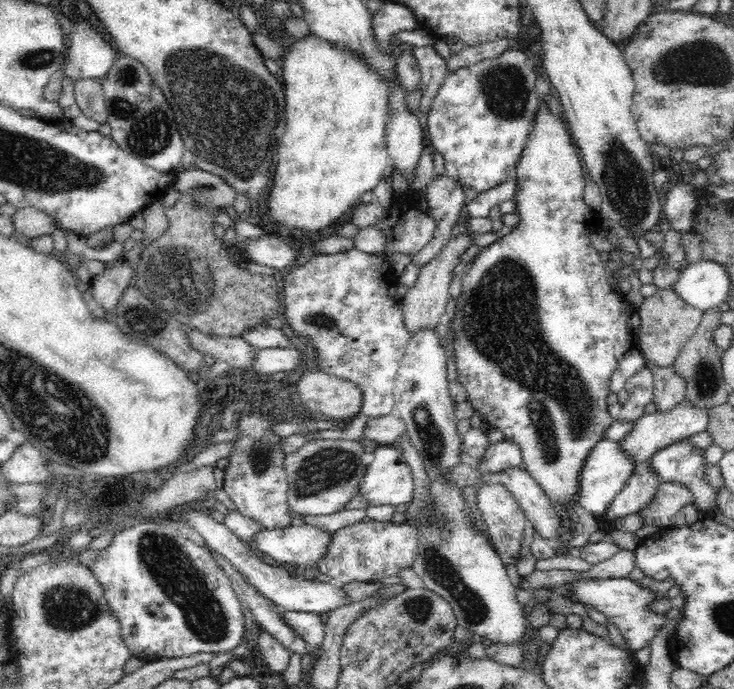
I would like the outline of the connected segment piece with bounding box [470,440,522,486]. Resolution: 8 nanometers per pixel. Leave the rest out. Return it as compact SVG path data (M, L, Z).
M512 441L496 442L488 446L488 450L480 460L470 462L480 471L482 486L496 480L496 476L504 470L518 467L522 463L522 449Z

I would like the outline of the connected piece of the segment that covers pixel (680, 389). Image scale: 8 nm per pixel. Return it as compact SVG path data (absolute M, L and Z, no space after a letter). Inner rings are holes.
M646 361L644 365L653 376L652 402L658 412L668 412L685 400L685 380L675 373L673 365L661 367Z

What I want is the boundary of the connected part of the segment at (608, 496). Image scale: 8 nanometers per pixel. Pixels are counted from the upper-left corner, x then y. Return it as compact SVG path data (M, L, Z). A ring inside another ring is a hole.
M601 440L592 448L592 452L588 453L588 458L582 466L580 492L576 498L576 505L588 513L602 516L612 506L612 500L622 492L622 488L626 486L628 478L634 474L634 470L636 467L632 463L632 457L622 451L620 441Z

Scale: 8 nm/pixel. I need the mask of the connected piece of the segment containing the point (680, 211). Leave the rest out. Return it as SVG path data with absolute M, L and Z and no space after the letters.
M677 181L676 185L667 193L663 207L663 216L671 224L672 230L687 233L691 231L696 212L696 191L698 188L684 181Z

